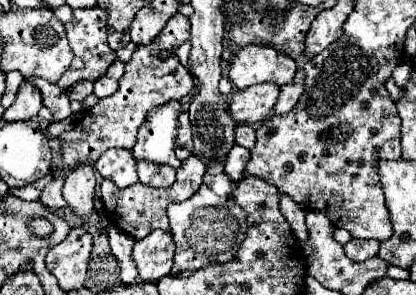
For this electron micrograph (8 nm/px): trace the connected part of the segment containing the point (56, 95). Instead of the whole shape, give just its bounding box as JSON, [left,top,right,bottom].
[25,78,71,122]

